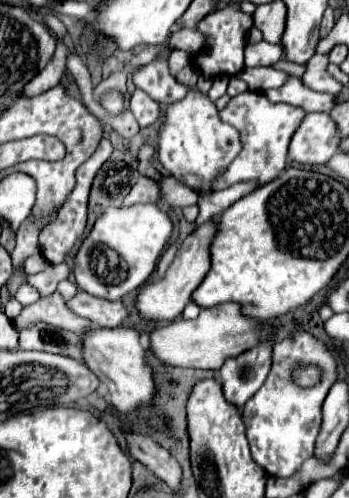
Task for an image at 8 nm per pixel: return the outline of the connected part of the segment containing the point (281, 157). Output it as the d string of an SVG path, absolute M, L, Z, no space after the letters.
M243 92L231 98L227 108L219 112L221 120L235 126L235 130L241 134L243 140L243 150L239 156L229 164L227 172L221 174L215 182L215 190L223 190L227 186L233 186L235 182L249 182L249 180L259 180L259 184L267 184L273 180L287 164L287 144L291 142L291 136L295 134L295 128L303 122L303 108L295 108L293 104L283 104L283 102L271 102L267 100L265 94L261 92Z

